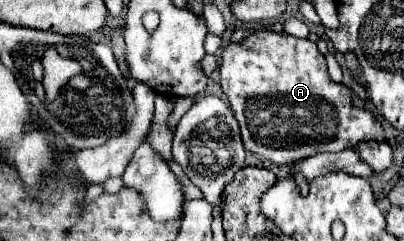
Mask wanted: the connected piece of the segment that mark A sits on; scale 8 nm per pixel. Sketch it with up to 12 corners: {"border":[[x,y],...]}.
{"border":[[310,39],[222,53],[244,149],[276,165],[386,141]]}

